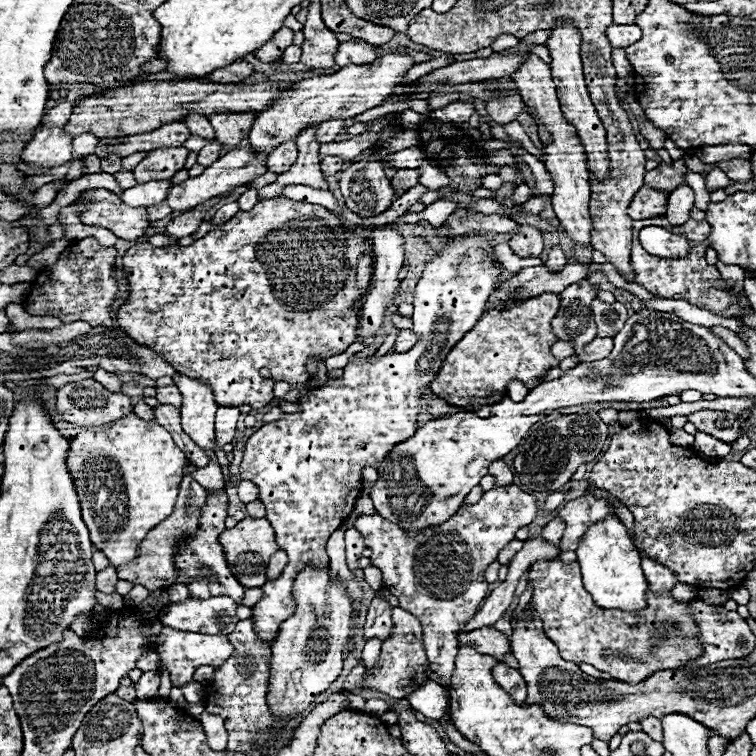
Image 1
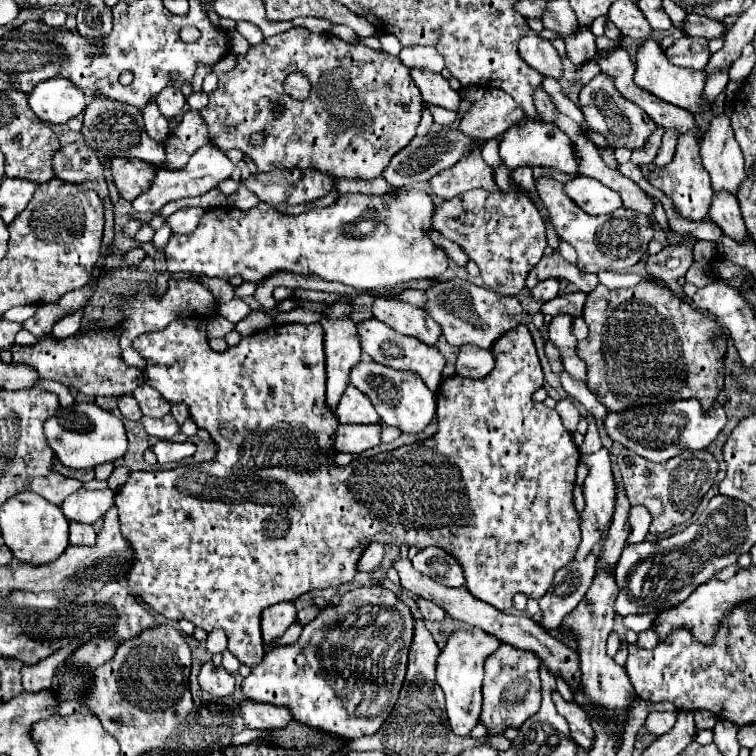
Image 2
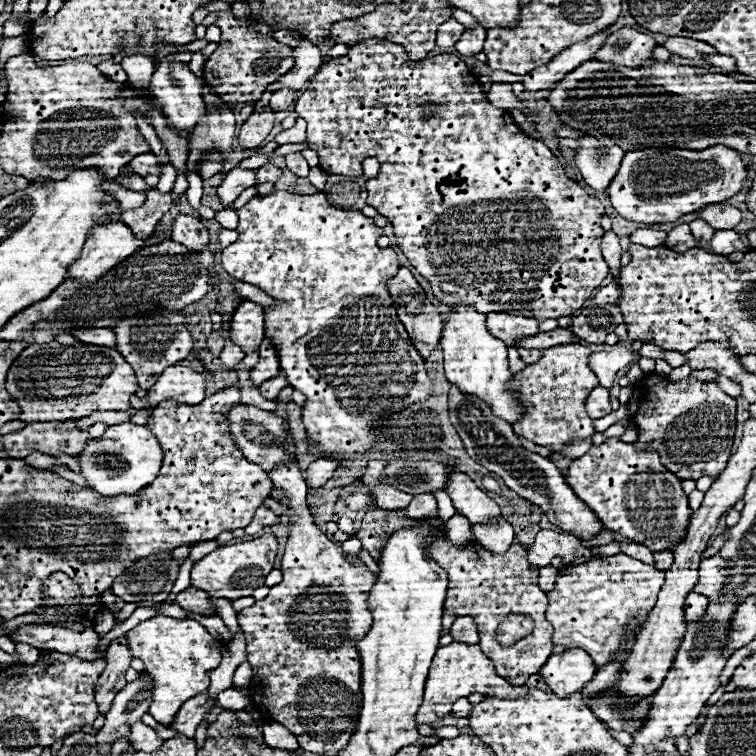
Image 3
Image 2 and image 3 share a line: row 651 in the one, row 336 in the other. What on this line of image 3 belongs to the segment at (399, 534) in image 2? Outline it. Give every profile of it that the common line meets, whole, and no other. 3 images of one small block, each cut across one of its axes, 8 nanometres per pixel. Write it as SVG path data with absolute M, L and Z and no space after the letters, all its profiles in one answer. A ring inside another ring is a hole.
M244 300L232 314L230 340L242 348L244 354L256 352L264 340L264 308L260 304Z

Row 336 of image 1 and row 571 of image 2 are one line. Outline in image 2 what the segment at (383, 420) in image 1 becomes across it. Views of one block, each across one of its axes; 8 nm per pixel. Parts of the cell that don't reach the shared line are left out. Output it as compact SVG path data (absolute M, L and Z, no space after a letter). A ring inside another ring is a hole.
M430 546L430 548L420 550L412 558L412 565L417 571L444 584L444 586L450 586L450 588L464 586L464 574L460 572L460 566L442 548Z

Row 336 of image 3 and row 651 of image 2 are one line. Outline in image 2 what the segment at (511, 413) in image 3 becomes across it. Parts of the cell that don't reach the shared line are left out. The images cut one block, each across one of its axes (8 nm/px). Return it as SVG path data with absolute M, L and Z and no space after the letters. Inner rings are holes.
M460 628L448 636L448 642L438 656L436 682L444 690L444 696L446 696L446 714L448 714L450 728L458 736L468 736L472 728L480 722L484 662L492 652L498 650L500 644L502 642L496 636L480 628Z

